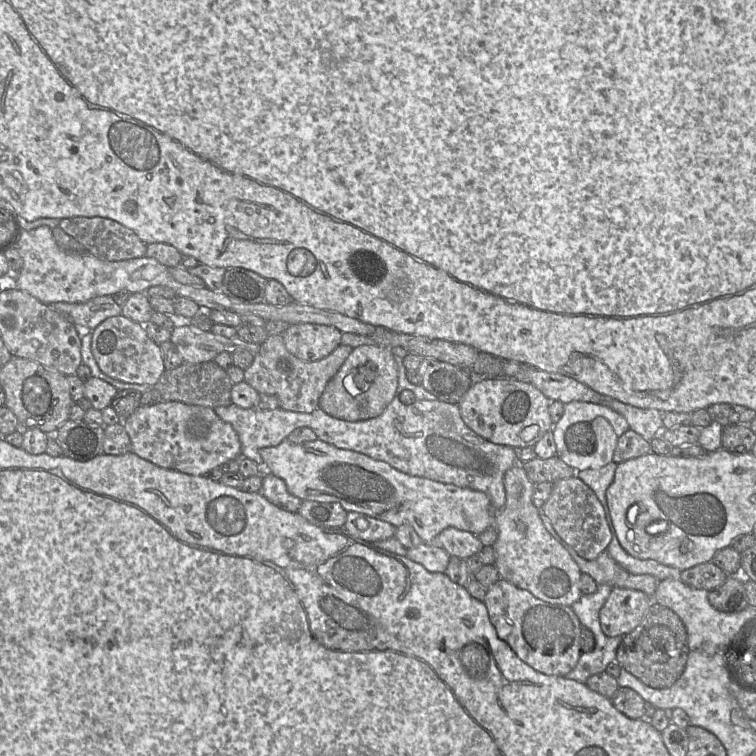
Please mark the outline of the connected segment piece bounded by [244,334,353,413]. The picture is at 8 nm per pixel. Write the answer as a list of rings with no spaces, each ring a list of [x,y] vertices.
[[[270,334],[260,344],[260,350],[254,356],[251,366],[244,370],[244,381],[259,394],[276,396],[280,408],[284,410],[311,413],[319,408],[319,399],[326,385],[341,368],[352,350],[351,346],[340,344],[325,358],[314,362],[305,362],[286,349],[281,334]]]

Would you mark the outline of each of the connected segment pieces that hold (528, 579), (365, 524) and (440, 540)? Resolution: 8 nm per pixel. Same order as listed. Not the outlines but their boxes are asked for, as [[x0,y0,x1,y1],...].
[[493,464,582,606],[343,512,396,542],[431,527,483,560]]

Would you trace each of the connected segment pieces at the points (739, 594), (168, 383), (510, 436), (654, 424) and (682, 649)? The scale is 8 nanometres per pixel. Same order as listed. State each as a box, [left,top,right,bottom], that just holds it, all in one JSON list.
[[709,575,748,613],[153,361,233,409],[458,377,551,449],[604,398,664,441],[616,603,688,689]]

